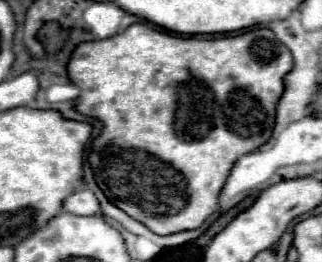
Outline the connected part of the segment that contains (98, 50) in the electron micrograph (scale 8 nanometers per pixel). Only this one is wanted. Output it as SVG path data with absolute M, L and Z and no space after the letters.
M137 22L137 24L131 24L125 32L115 34L111 38L79 44L75 48L75 52L71 54L71 58L69 58L67 76L81 90L81 94L75 100L75 110L79 114L95 118L95 120L99 120L103 124L103 130L93 140L91 152L87 156L87 162L89 162L89 166L93 170L97 186L103 190L103 194L107 196L109 202L113 202L117 208L121 208L127 216L131 216L137 222L145 224L155 234L165 236L165 234L175 234L175 232L199 228L207 220L207 216L211 216L219 208L219 204L217 204L219 192L221 192L221 188L223 188L223 184L225 184L225 180L229 176L231 166L237 162L237 158L247 154L247 152L257 150L271 136L273 124L275 124L275 102L279 100L279 94L283 90L281 76L285 72L289 72L291 68L293 68L291 52L275 38L275 34L271 30L263 30L263 28L251 30L247 34L233 36L233 38L225 36L225 38L201 40L201 38L181 38L179 34L167 34L163 30L151 28L149 24Z

